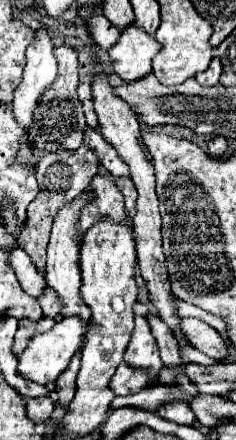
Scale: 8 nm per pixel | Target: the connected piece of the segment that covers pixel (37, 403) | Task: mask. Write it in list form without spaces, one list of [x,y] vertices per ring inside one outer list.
[[[45,396],[45,398],[33,398],[33,400],[27,402],[27,416],[33,422],[45,422],[51,416],[53,408],[55,408],[55,404],[53,404],[53,400],[49,396]]]

